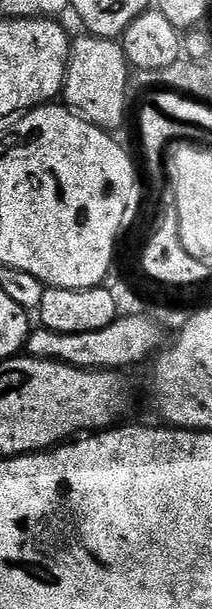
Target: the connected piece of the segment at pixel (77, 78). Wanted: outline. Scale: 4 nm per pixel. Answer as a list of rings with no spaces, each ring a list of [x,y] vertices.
[[[81,34],[69,45],[69,65],[65,71],[63,100],[77,115],[106,130],[125,116],[125,99],[131,93],[131,69],[123,54],[123,46],[107,36]]]

